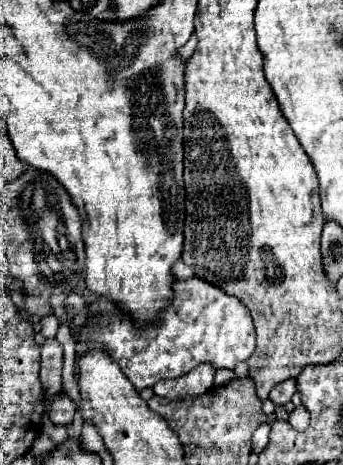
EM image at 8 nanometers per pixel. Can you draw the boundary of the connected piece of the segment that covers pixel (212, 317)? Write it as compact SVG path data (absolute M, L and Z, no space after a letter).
M200 278L174 280L172 290L174 296L170 306L166 306L166 310L162 310L156 322L148 324L146 330L142 330L142 326L134 326L134 322L130 322L130 318L126 318L126 314L122 314L122 310L118 310L118 306L110 302L110 298L96 298L90 304L90 322L86 322L86 330L82 330L82 338L76 338L76 358L80 358L80 354L86 354L88 350L102 348L110 358L118 362L124 376L134 384L134 388L142 390L142 388L152 388L156 382L164 378L180 378L202 362L212 364L216 370L234 368L238 362L244 362L250 358L250 354L254 354L256 334L254 334L250 310L246 310L246 306L238 298L224 294L218 286L202 282Z

